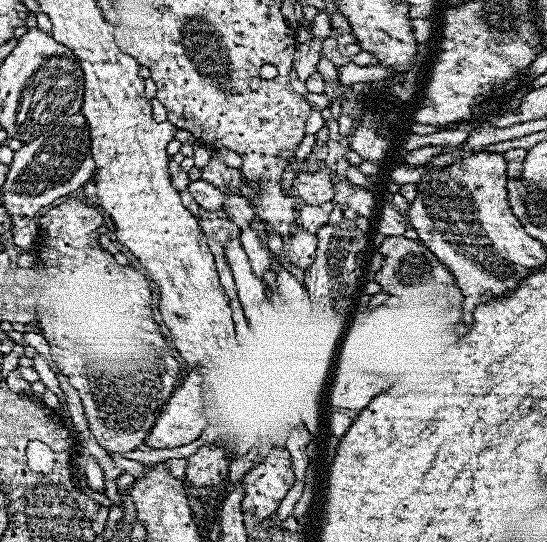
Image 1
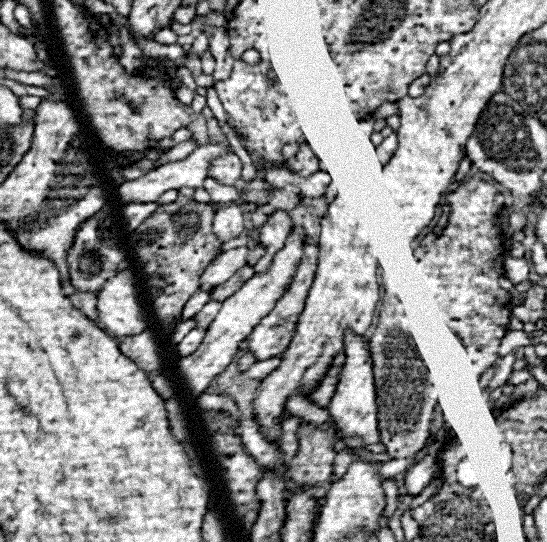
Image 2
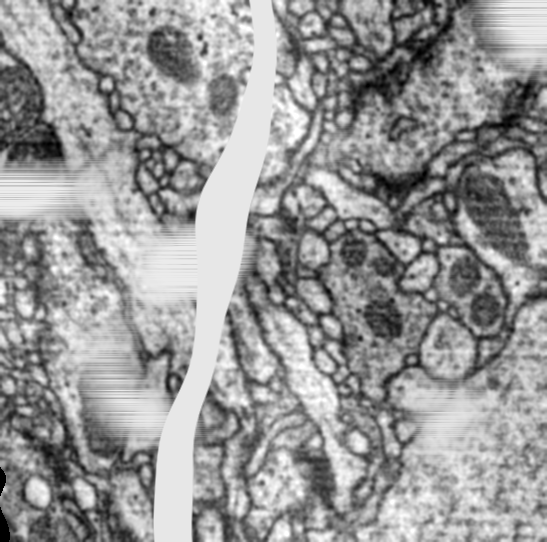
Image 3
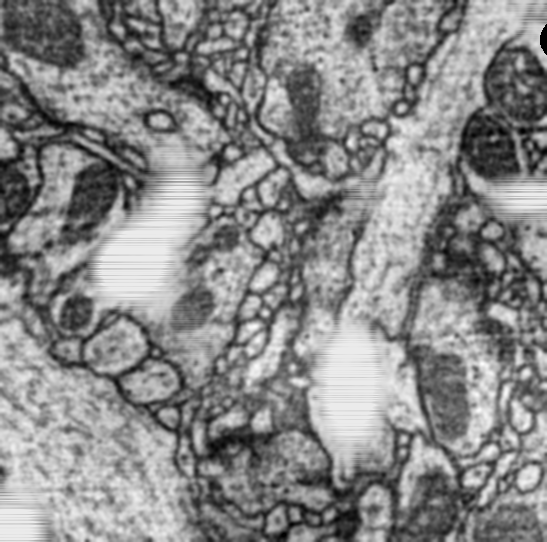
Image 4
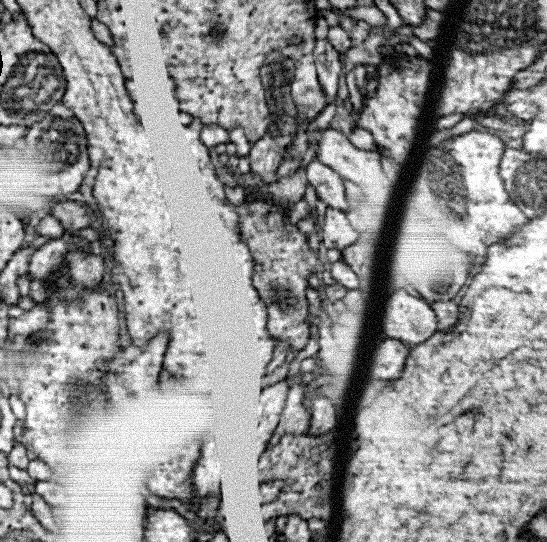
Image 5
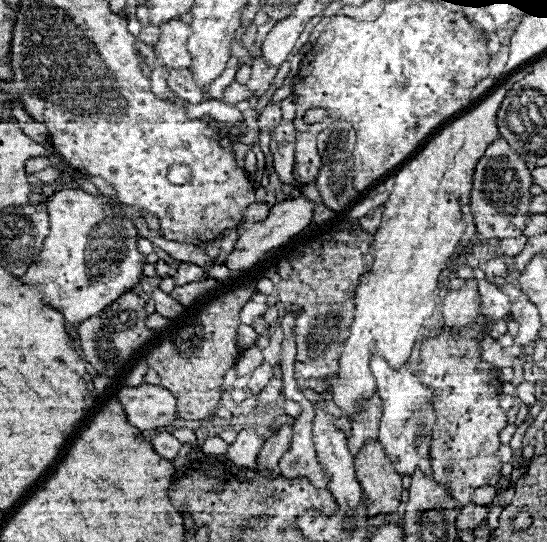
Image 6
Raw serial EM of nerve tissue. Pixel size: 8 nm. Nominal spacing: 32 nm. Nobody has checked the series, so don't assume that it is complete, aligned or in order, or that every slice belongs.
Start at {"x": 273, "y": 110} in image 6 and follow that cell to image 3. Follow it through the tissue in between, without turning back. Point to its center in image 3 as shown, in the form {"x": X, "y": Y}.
{"x": 318, "y": 83}

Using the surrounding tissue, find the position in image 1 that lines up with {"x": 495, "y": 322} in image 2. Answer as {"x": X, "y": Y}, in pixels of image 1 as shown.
{"x": 53, "y": 326}

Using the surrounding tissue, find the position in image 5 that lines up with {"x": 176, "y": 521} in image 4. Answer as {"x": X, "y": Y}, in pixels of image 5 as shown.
{"x": 356, "y": 509}

